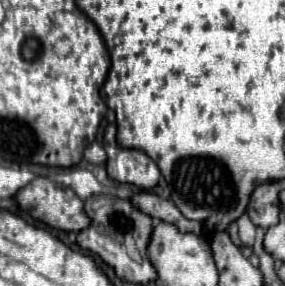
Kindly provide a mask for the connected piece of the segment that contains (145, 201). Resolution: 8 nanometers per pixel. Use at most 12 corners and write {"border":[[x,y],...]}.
{"border":[[137,193],[135,207],[153,219],[175,223],[181,231],[205,233],[199,221],[189,221],[169,199]]}

